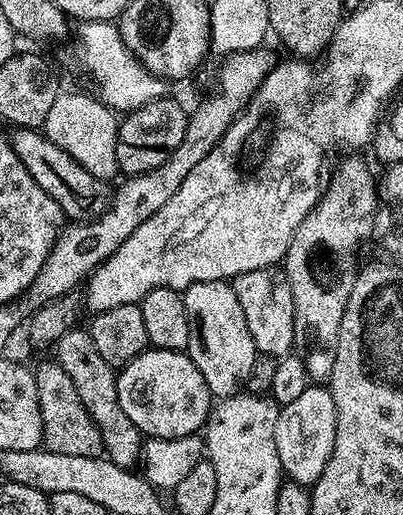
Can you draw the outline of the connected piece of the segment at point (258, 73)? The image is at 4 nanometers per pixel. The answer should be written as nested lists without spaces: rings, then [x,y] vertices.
[[[261,45],[249,51],[234,52],[223,60],[220,67],[220,76],[216,79],[216,92],[209,97],[202,105],[198,106],[196,112],[193,110],[188,116],[188,128],[186,137],[182,137],[182,145],[170,153],[170,157],[158,167],[142,175],[134,175],[125,178],[124,184],[120,188],[115,188],[111,196],[108,210],[101,213],[96,219],[87,221],[76,221],[65,226],[61,230],[60,236],[56,238],[56,244],[50,249],[38,277],[30,285],[26,293],[26,300],[29,308],[41,307],[43,303],[54,301],[58,297],[71,294],[76,286],[83,284],[85,280],[108,258],[114,254],[186,181],[190,169],[210,153],[218,145],[222,133],[230,129],[230,125],[236,120],[236,116],[243,111],[250,97],[262,85],[262,81],[270,74],[272,68],[276,66],[278,59],[267,51],[267,46]]]

